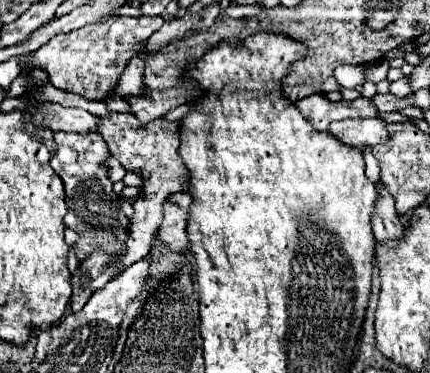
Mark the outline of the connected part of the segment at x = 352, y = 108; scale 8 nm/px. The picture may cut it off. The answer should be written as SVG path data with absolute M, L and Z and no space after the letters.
M309 95L295 103L301 113L311 121L311 125L319 131L327 131L329 123L349 119L349 117L377 117L379 111L371 105L371 99L357 97L353 101L329 101L323 95Z

